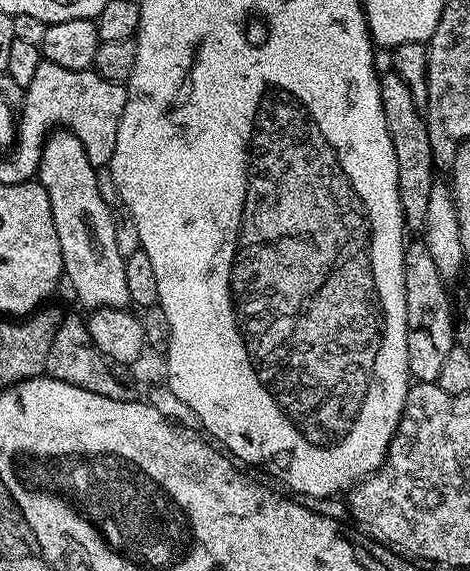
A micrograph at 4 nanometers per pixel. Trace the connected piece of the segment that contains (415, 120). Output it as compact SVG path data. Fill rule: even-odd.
M392 69L386 71L386 75L384 72L380 76L381 100L383 117L387 121L387 133L391 137L391 145L395 145L395 165L399 169L399 201L405 214L406 228L410 232L420 232L425 226L425 206L429 188L435 179L431 137L427 137L422 108L417 107L411 98L411 89L407 89L407 81L403 81L403 77L399 77Z

